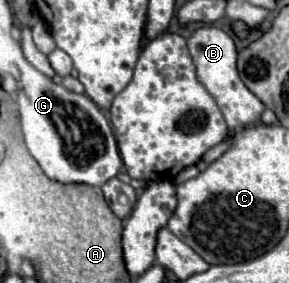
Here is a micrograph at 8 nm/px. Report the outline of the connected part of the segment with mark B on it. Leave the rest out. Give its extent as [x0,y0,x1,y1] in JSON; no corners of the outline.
[187,25,265,135]

